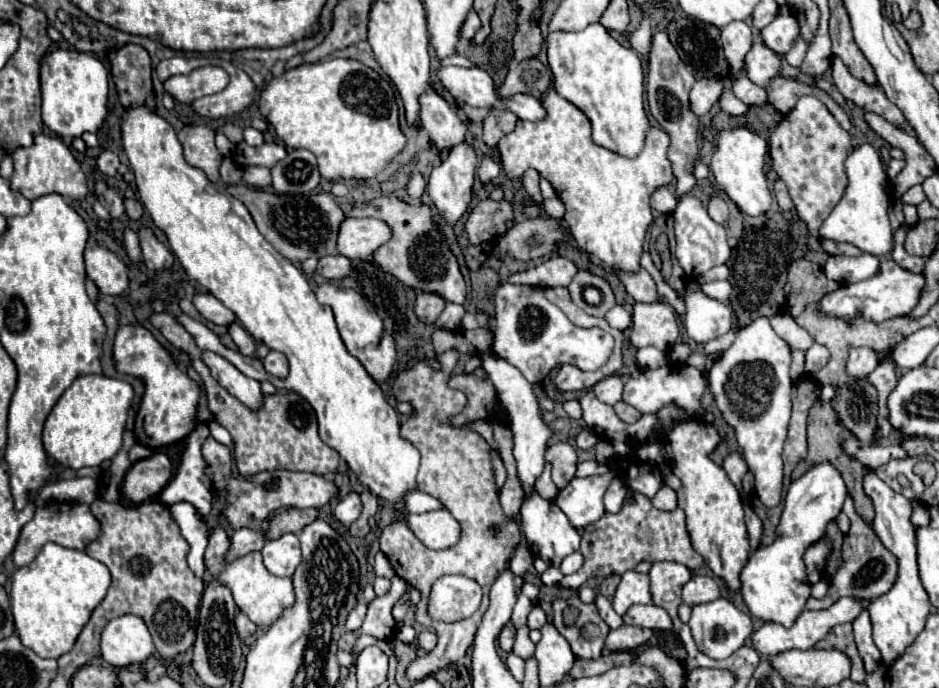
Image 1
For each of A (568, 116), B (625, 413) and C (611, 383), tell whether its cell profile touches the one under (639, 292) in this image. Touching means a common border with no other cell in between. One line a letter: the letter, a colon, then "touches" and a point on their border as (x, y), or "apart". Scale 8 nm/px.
A: touches (629, 272)
B: apart
C: apart

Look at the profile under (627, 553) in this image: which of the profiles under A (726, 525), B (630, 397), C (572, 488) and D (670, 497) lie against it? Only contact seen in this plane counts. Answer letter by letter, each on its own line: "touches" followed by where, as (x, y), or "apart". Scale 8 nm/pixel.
A: touches (689, 535)
B: apart
C: touches (593, 521)
D: touches (659, 509)

